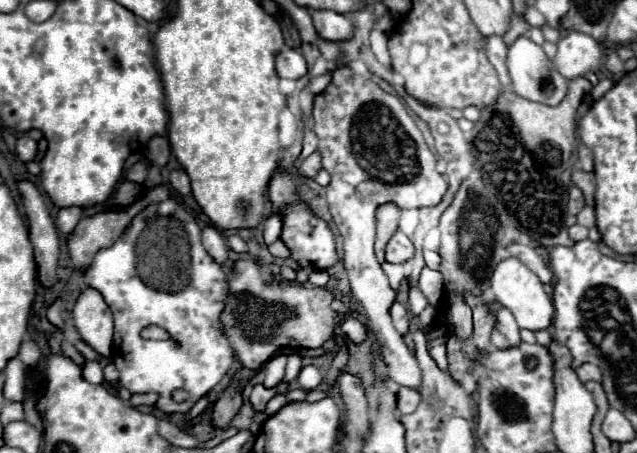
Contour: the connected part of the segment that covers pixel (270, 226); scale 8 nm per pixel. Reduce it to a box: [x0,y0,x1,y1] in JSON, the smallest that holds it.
[263,212,283,244]

